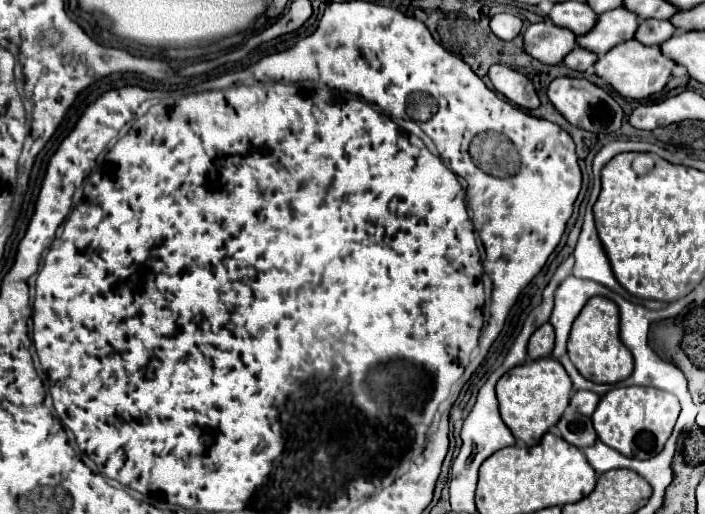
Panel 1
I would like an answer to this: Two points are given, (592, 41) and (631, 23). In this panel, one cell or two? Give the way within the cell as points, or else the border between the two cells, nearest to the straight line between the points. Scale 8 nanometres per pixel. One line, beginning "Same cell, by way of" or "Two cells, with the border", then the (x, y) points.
Same cell, by way of (611, 33)

